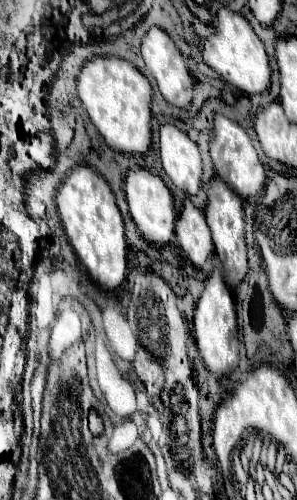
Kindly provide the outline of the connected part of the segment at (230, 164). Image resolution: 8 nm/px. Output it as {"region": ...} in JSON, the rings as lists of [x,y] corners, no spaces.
{"region":[[[222,113],[214,115],[214,137],[210,141],[210,157],[222,181],[226,181],[242,199],[254,199],[266,183],[266,169],[252,145],[250,135],[232,119]]]}

